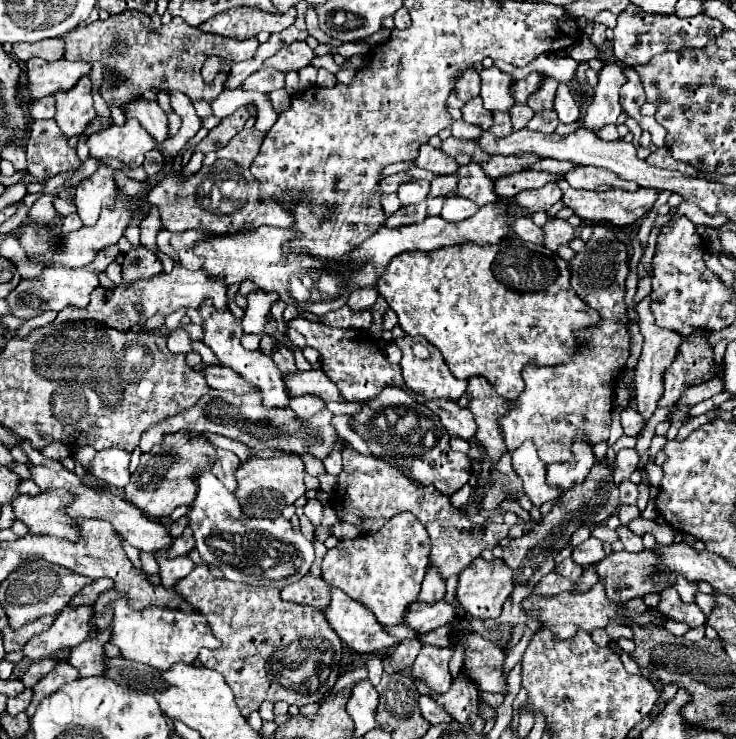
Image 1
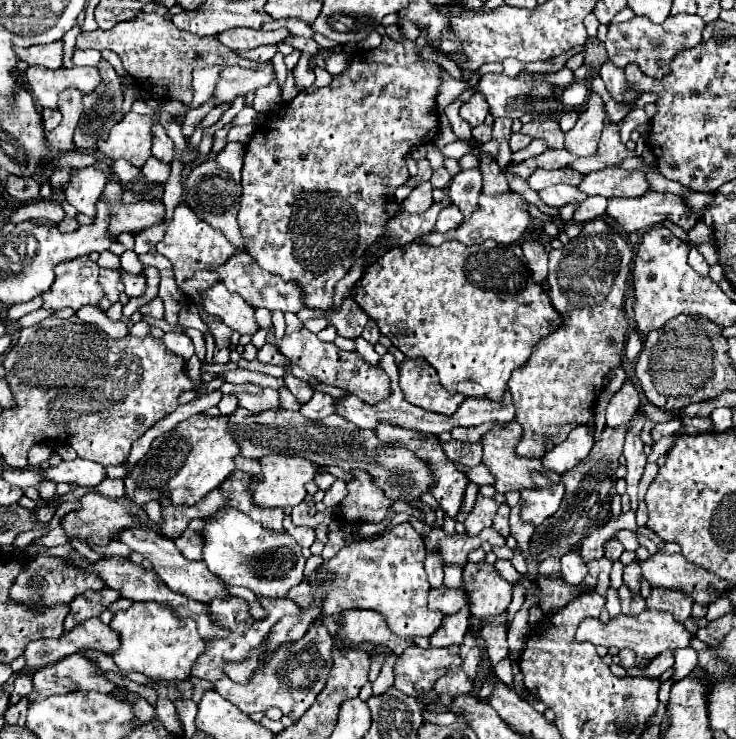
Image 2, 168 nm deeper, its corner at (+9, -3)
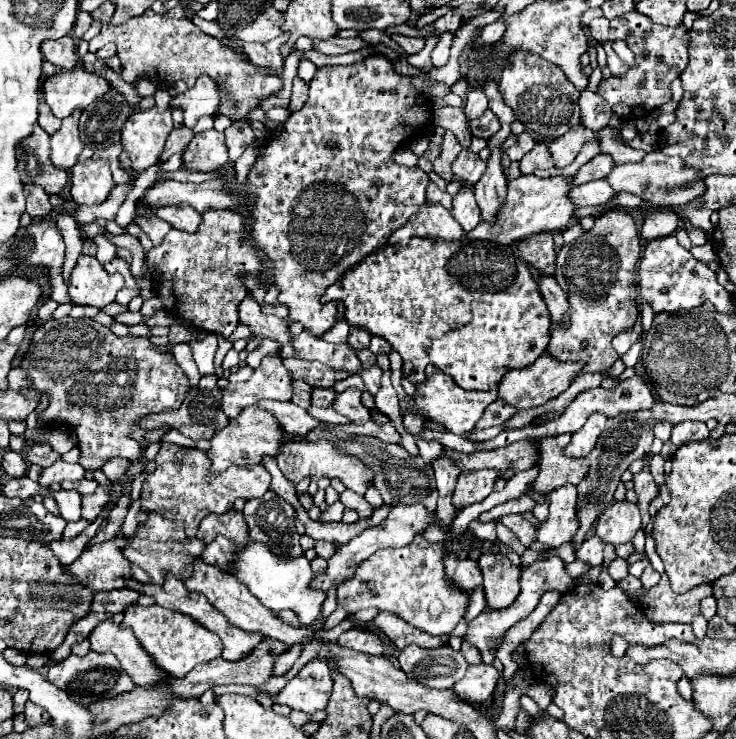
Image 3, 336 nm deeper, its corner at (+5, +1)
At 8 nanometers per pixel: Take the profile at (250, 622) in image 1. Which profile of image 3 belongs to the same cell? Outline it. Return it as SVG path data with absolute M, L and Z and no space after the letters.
M312 659L294 679L290 679L274 701L284 703L290 709L300 709L306 713L314 713L318 709L326 709L332 693L332 677L330 669L324 661Z

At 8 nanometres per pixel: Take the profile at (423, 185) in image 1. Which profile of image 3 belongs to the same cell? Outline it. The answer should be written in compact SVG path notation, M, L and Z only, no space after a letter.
M428 183L426 201L428 201L428 203L440 203L440 205L444 205L446 209L452 209L452 197L450 197L450 193L438 189L434 183Z

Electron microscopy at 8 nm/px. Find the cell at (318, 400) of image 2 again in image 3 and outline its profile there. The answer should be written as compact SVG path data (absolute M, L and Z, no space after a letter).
M354 387L346 389L346 391L338 393L336 401L332 403L332 409L342 413L344 417L348 417L352 423L364 425L366 421L370 421L370 411L362 405L360 397L362 397L360 389L354 389Z

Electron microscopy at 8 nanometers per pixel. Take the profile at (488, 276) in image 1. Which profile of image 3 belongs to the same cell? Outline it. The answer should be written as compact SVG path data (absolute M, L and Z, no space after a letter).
M416 237L410 239L408 245L388 245L382 247L380 251L374 251L372 255L368 255L368 259L364 259L364 263L358 263L356 267L350 267L334 285L330 285L326 289L326 293L322 295L322 303L342 303L344 305L344 319L350 327L356 329L366 329L370 335L378 335L382 339L386 339L402 357L404 367L402 373L406 379L410 379L412 383L422 383L426 379L426 365L434 365L436 369L452 375L452 379L462 387L462 389L472 389L472 391L488 391L492 385L498 385L500 379L504 377L506 371L516 369L516 367L528 367L532 365L548 347L550 343L550 321L548 321L548 309L544 305L542 295L538 293L536 281L530 275L530 267L520 259L518 251L514 245L510 247L500 247L488 241L472 241L468 237L462 237L460 241L434 241L428 237Z

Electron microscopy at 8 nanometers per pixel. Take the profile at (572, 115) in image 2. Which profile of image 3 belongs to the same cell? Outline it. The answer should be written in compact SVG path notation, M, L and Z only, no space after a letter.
M582 91L580 101L578 101L580 109L582 109L582 125L592 129L592 131L600 131L602 127L608 125L610 117L612 117L612 109L608 107L608 103L604 103L604 99L592 91Z

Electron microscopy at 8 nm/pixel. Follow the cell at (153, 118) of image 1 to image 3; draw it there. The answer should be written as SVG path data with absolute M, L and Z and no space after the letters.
M214 129L194 135L184 151L184 167L192 171L216 171L228 163L228 147L224 133Z

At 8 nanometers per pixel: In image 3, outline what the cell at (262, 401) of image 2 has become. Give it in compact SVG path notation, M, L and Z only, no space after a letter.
M262 399L258 405L270 409L270 411L274 413L274 417L282 423L282 427L284 427L290 435L302 435L302 437L304 437L308 431L312 431L312 429L316 429L316 427L320 425L318 419L314 419L312 415L308 415L306 409L298 407L298 405L292 403L292 401L280 403L280 401Z

